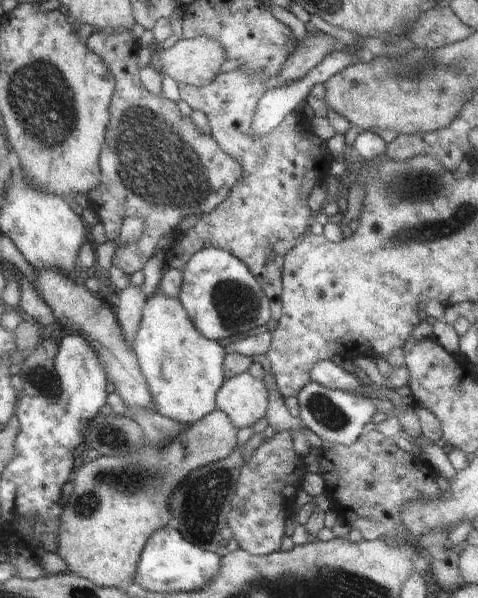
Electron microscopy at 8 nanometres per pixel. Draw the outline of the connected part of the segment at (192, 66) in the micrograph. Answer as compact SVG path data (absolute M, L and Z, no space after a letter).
M186 37L168 50L154 56L153 62L158 66L162 76L167 75L178 84L185 83L194 87L213 83L219 75L220 67L228 60L225 49L218 44L218 41L204 37Z

